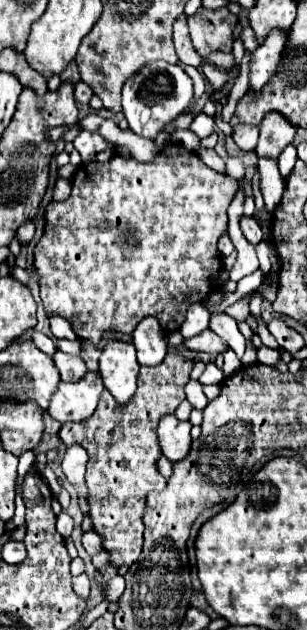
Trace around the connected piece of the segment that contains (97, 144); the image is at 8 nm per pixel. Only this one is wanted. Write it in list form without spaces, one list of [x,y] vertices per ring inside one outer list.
[[[81,131],[77,135],[77,139],[73,139],[73,145],[77,147],[77,151],[81,153],[83,161],[89,163],[95,159],[95,155],[99,151],[103,151],[105,147],[111,147],[105,139],[101,139],[97,133],[91,133],[91,131]]]

